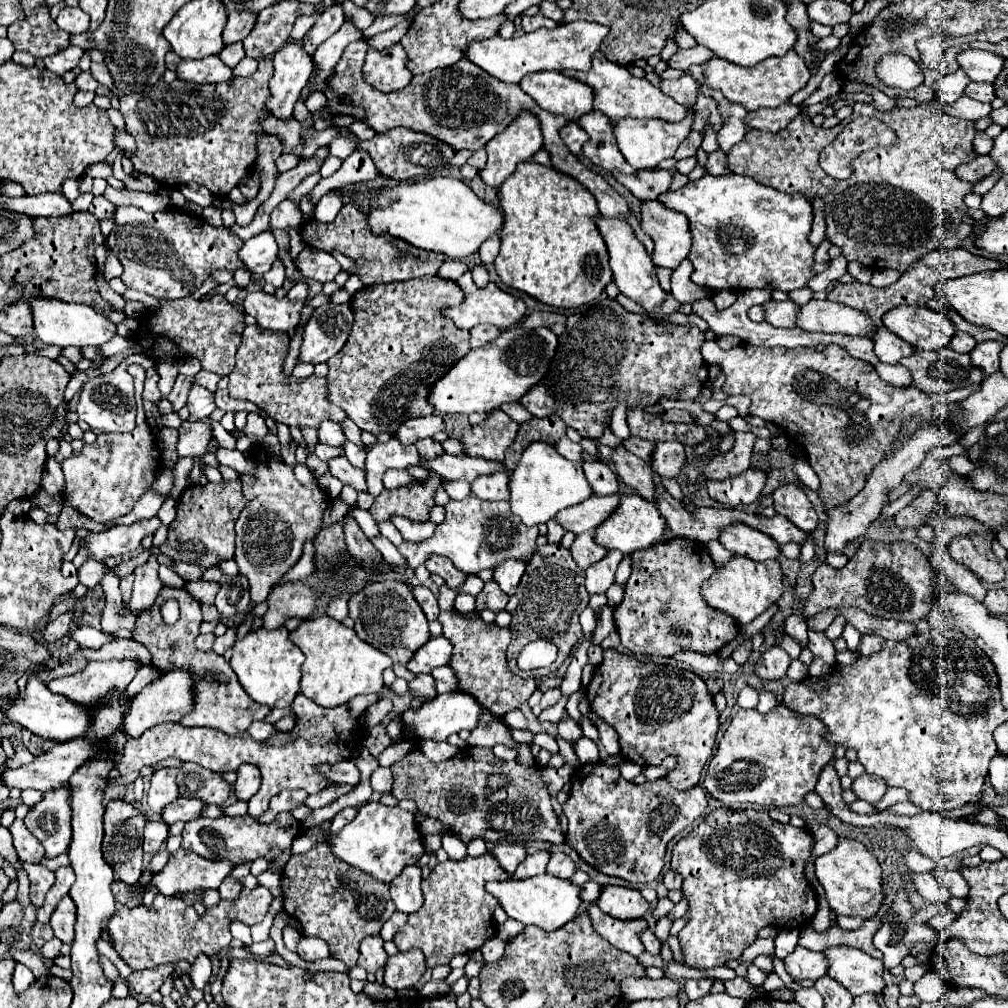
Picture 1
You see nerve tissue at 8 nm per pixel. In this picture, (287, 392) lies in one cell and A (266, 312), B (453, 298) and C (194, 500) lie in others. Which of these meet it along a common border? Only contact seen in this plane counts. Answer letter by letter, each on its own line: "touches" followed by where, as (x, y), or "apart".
A: touches (272, 329)
B: touches (330, 401)
C: apart

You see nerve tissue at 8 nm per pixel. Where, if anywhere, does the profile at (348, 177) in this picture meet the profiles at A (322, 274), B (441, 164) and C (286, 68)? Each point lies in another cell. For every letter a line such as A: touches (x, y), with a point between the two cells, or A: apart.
A: apart
B: touches (372, 162)
C: apart

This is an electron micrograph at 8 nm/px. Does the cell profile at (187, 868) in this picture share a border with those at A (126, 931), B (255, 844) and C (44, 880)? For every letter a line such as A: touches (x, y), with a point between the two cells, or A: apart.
A: touches (165, 894)
B: touches (207, 858)
C: apart

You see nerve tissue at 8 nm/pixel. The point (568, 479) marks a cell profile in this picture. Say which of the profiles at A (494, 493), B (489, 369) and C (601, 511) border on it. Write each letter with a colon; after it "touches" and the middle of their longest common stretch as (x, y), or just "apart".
A: touches (507, 486)
B: apart
C: touches (572, 505)

